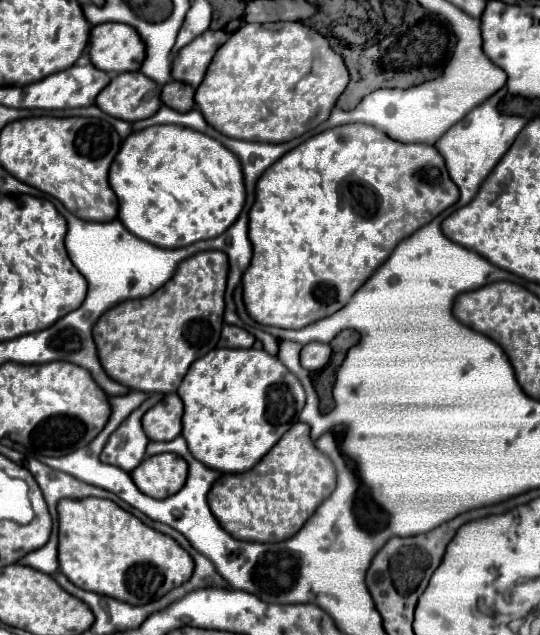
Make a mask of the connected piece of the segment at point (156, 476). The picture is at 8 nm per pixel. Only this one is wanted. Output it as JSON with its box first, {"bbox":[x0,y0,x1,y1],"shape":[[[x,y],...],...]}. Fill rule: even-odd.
{"bbox":[130,454,188,500],"shape":[[[156,454],[144,458],[144,462],[130,472],[140,492],[150,498],[164,500],[176,494],[188,478],[188,464],[178,454]]]}

